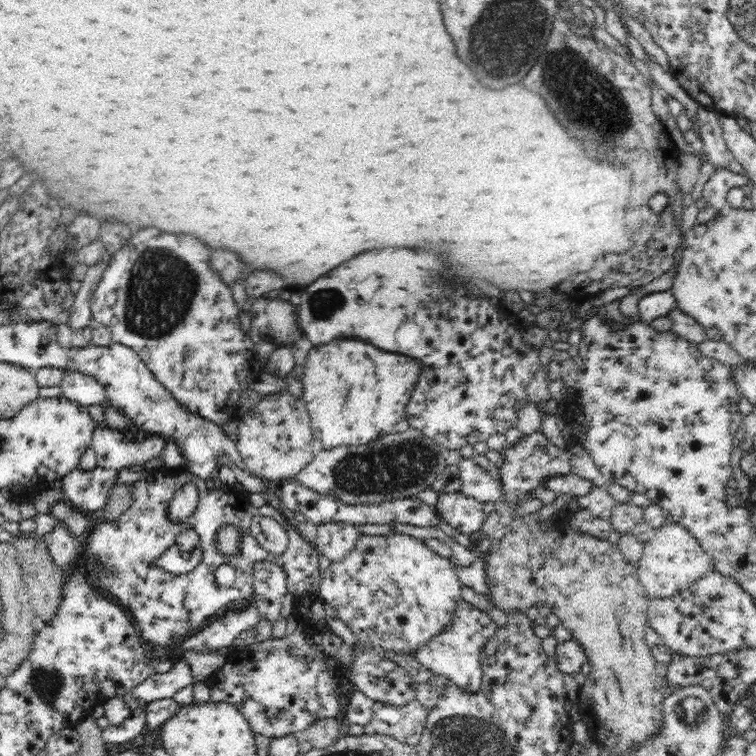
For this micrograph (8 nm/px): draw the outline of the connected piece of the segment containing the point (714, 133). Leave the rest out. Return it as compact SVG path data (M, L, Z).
M700 108L698 113L702 135L702 150L715 169L725 169L734 162L734 153L728 147L717 112Z

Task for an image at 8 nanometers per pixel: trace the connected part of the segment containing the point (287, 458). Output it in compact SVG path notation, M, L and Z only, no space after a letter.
M278 390L262 394L262 412L248 418L238 428L238 440L234 440L246 469L255 476L268 481L285 482L296 479L308 467L316 453L316 442L306 404L289 391Z

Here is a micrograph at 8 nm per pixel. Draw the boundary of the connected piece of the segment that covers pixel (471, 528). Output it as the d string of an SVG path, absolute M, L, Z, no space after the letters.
M462 491L438 493L437 516L460 534L477 537L487 515L482 509L482 501L466 496Z

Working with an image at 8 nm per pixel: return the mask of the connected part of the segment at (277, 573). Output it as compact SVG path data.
M261 560L253 564L253 596L260 615L270 621L281 616L282 601L288 594L286 571L278 563Z

